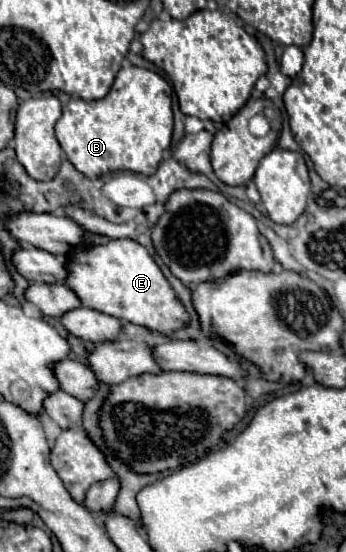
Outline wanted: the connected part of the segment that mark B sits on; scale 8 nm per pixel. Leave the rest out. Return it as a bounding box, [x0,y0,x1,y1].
[56,66,172,180]

